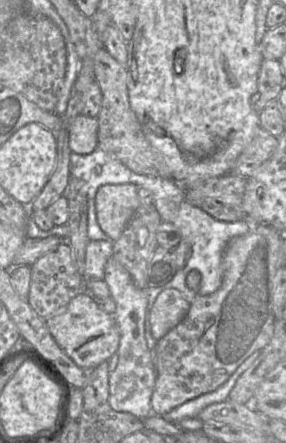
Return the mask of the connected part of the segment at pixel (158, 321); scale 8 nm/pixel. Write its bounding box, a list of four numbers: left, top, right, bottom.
[148,289,190,339]

